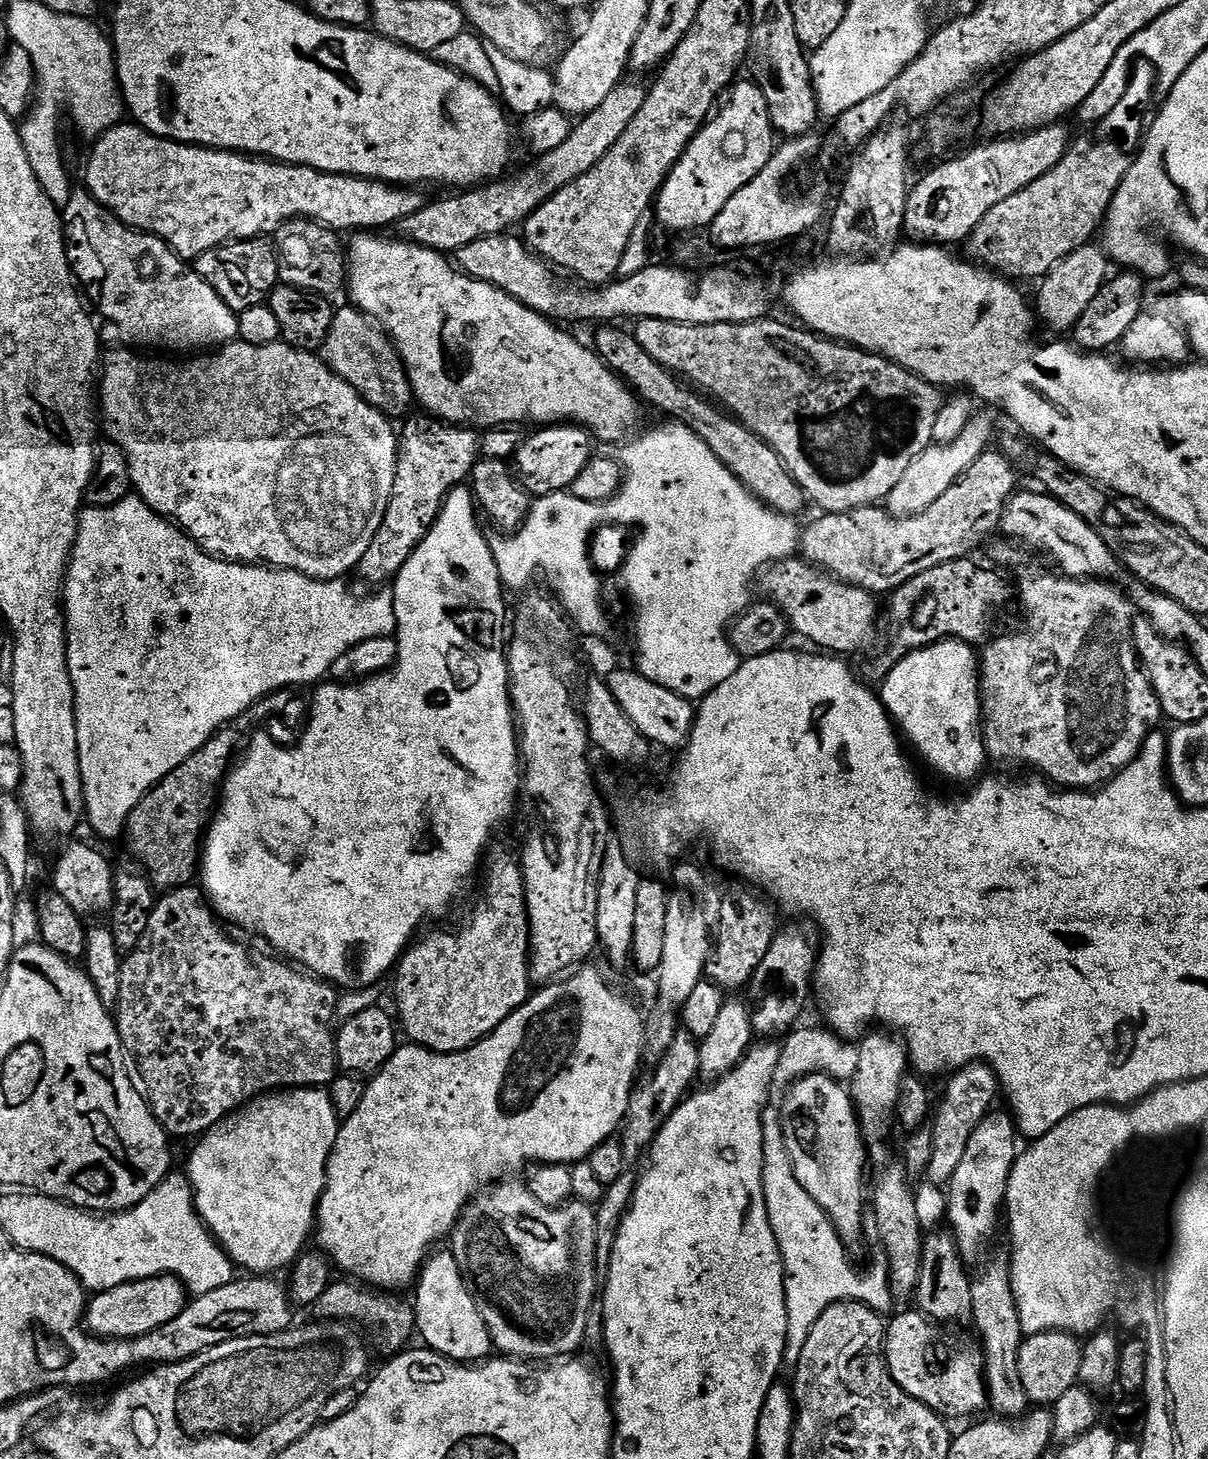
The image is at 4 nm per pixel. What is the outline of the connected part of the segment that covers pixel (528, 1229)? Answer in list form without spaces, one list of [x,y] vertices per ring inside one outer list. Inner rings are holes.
[[[505,1178],[481,1187],[460,1211],[450,1233],[450,1251],[486,1322],[497,1353],[528,1362],[552,1362],[581,1351],[586,1318],[598,1298],[596,1208],[588,1204],[591,1203],[576,1198],[559,1208],[544,1206],[530,1194],[527,1183],[520,1181],[519,1184],[516,1178]]]

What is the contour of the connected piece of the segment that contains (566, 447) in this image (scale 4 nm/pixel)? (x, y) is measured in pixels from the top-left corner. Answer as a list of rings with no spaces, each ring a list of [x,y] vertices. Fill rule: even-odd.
[[[571,422],[561,423],[559,426],[544,426],[541,432],[525,435],[524,440],[518,446],[514,457],[514,475],[520,487],[528,493],[529,497],[539,498],[542,496],[553,496],[555,492],[563,492],[571,489],[574,478],[582,474],[588,463],[592,461],[594,455],[594,437],[586,428],[581,428],[578,424]]]

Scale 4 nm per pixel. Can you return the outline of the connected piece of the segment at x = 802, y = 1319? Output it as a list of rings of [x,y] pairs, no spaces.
[[[768,1106],[764,1110],[762,1186],[770,1226],[774,1230],[774,1238],[778,1242],[784,1263],[784,1293],[788,1311],[784,1358],[789,1365],[794,1366],[802,1354],[802,1346],[806,1346],[806,1338],[810,1338],[814,1322],[822,1318],[831,1304],[840,1300],[857,1300],[859,1304],[865,1304],[878,1313],[888,1314],[893,1311],[894,1297],[888,1283],[888,1265],[879,1262],[870,1265],[865,1272],[859,1272],[852,1265],[852,1260],[848,1257],[849,1249],[837,1234],[832,1219],[824,1213],[822,1206],[818,1206],[818,1202],[814,1202],[814,1198],[810,1198],[810,1194],[806,1194],[802,1182],[798,1182],[792,1159],[786,1150],[780,1108],[776,1106]]]

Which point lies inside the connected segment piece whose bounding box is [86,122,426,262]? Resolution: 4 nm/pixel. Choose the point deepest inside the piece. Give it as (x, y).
(196, 199)

